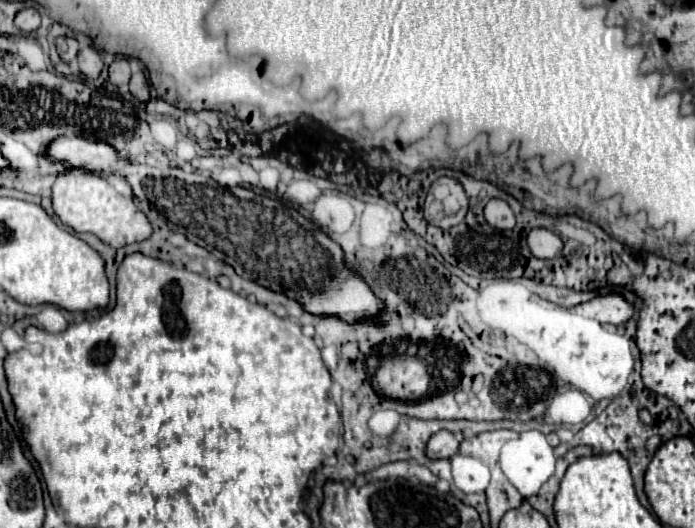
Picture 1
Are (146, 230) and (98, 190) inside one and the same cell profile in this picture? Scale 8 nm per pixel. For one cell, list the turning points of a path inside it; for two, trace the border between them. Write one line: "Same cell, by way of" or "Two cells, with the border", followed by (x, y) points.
Same cell, by way of (99, 204)

